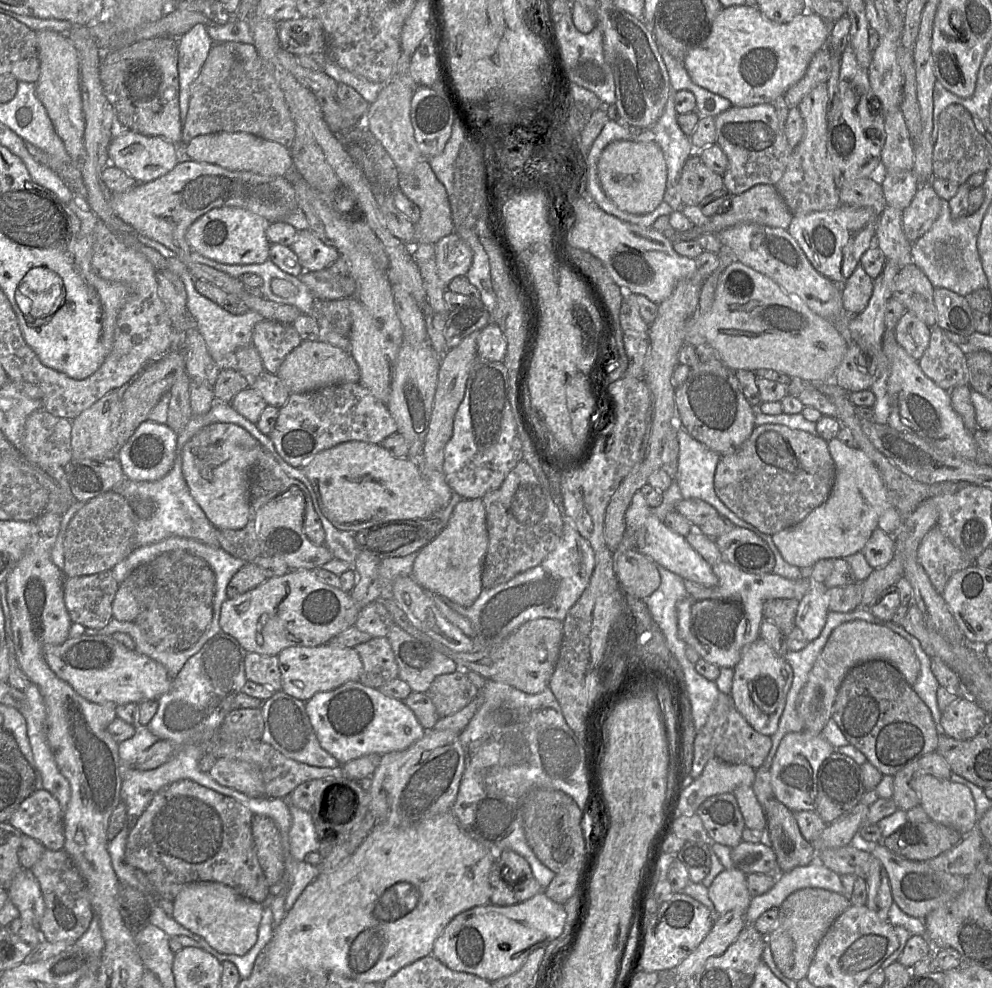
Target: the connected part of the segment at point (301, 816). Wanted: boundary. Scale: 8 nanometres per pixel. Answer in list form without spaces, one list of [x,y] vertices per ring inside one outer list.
[[[290,797],[286,803],[292,816],[292,825],[289,831],[289,845],[291,856],[298,860],[305,860],[310,852],[320,851],[320,842],[311,815],[296,807]]]

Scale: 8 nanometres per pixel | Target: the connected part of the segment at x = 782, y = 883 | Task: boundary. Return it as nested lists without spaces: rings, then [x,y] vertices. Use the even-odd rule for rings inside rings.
[[[815,858],[806,866],[796,867],[788,872],[774,873],[774,886],[765,894],[755,896],[746,911],[746,924],[754,924],[756,919],[771,908],[779,908],[793,892],[803,888],[822,888],[844,895],[841,877],[825,867]]]

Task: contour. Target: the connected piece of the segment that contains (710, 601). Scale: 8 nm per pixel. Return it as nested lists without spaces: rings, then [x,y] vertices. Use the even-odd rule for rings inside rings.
[[[724,560],[713,565],[712,570],[718,583],[711,598],[695,599],[688,595],[678,602],[678,636],[707,662],[719,668],[734,668],[742,648],[759,638],[764,602],[775,598],[801,600],[810,588],[811,567],[800,568],[802,578],[797,580],[773,573],[747,573]]]

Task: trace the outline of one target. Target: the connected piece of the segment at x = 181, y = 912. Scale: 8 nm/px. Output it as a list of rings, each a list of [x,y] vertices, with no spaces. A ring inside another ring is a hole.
[[[192,882],[185,885],[174,900],[172,917],[180,925],[200,935],[213,949],[224,954],[244,955],[257,941],[264,907],[240,896],[219,882]]]

